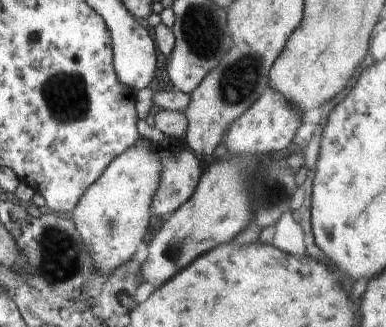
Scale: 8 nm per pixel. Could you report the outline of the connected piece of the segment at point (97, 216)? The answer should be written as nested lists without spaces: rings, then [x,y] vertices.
[[[140,139],[135,142],[131,148],[127,148],[123,154],[119,154],[109,163],[103,174],[83,193],[70,214],[83,244],[87,246],[91,254],[93,266],[101,270],[105,276],[131,260],[135,252],[143,245],[145,234],[149,232],[150,218],[154,216],[150,206],[153,195],[161,182],[161,158],[159,158],[157,149],[148,140]]]

